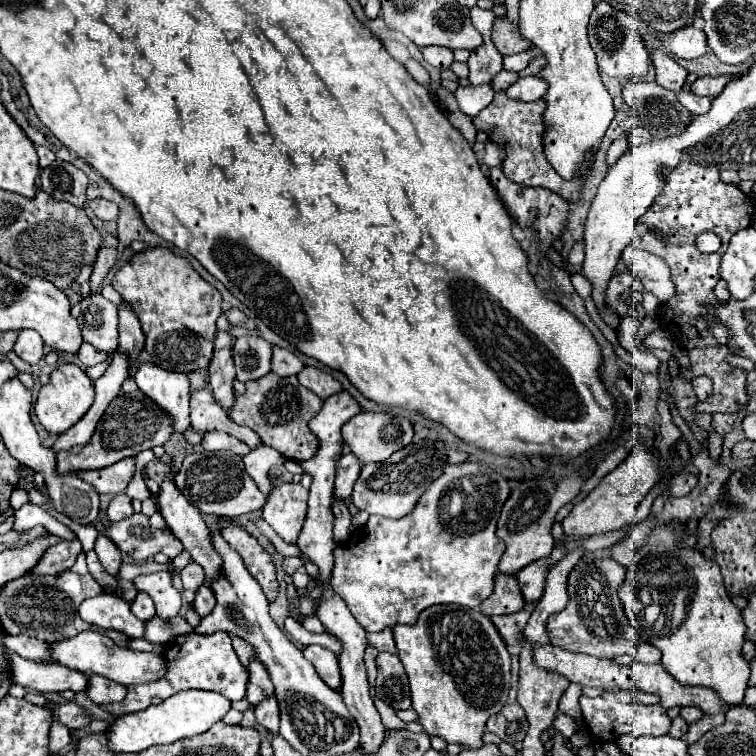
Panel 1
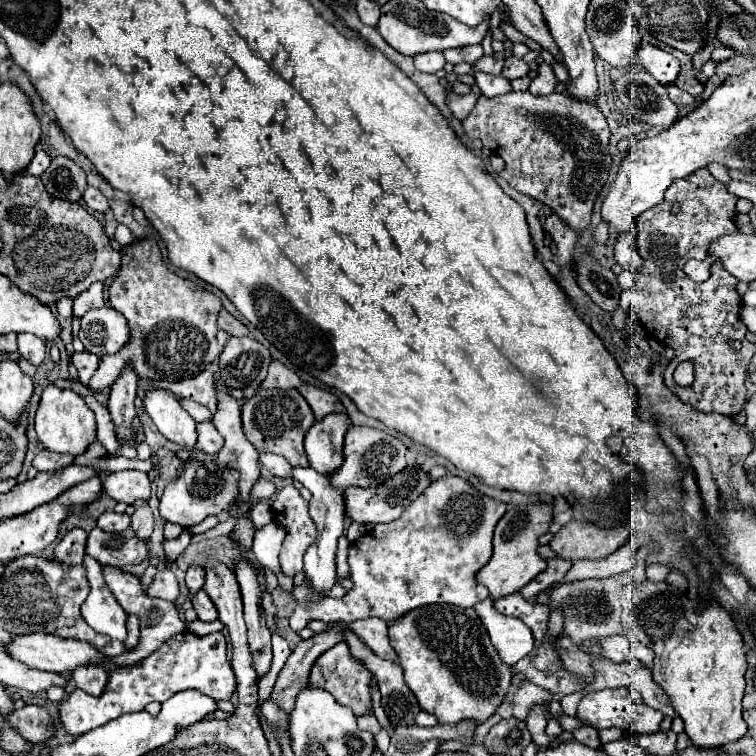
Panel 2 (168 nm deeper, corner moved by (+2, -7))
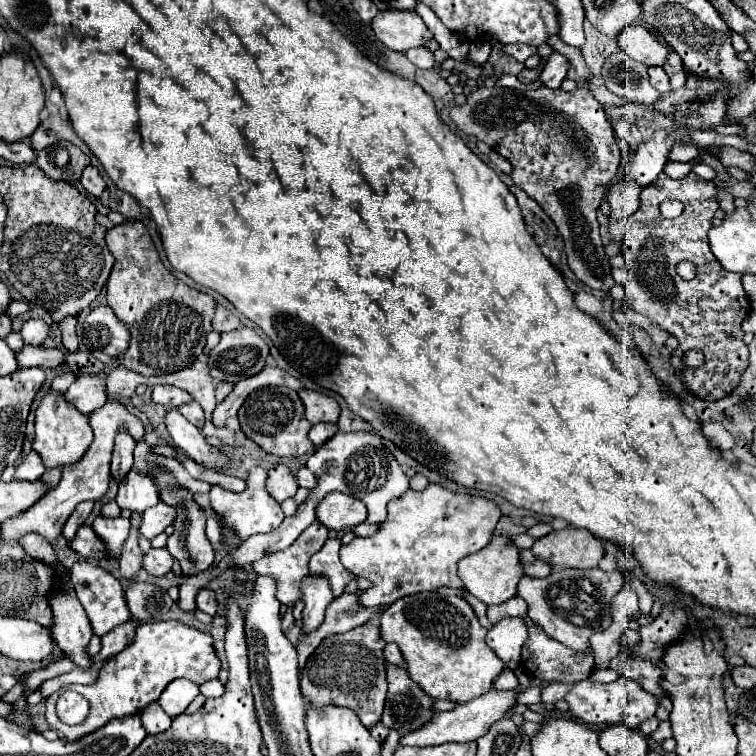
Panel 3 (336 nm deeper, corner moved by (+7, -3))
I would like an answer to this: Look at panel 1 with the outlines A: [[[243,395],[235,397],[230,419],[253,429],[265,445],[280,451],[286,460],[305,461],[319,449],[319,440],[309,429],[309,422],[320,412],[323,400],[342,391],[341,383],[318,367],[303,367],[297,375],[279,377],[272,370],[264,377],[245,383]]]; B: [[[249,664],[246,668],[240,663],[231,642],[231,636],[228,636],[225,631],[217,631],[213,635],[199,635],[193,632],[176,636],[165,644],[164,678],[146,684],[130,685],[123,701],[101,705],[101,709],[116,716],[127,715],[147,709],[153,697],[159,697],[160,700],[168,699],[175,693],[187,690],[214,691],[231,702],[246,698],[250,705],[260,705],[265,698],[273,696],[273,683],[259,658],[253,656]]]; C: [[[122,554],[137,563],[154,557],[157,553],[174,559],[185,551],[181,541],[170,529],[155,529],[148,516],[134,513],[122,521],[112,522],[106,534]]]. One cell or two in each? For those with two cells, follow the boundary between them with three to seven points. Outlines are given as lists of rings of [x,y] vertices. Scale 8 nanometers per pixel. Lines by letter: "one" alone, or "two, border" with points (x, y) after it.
A: two, border (296, 375), (297, 380), (305, 388), (309, 388), (323, 399)
B: two, border (247, 667), (248, 680), (245, 697)
C: one

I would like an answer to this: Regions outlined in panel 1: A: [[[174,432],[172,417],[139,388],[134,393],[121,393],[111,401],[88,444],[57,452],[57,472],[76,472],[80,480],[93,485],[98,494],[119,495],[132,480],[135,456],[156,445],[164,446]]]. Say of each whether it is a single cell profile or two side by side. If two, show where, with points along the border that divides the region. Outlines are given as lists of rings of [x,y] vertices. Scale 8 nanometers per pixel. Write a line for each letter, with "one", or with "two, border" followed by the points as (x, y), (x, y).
A: two, border (134, 457), (123, 458), (106, 467), (84, 469), (76, 472)

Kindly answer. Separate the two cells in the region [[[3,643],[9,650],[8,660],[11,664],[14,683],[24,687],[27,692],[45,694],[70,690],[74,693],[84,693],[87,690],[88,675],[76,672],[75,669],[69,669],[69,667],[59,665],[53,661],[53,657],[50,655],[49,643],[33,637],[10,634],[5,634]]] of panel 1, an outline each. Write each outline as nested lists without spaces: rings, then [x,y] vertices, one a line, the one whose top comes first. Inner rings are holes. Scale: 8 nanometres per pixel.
[[[5,634],[3,643],[9,652],[17,653],[23,659],[28,659],[28,661],[43,664],[56,663],[50,655],[49,643],[33,637],[10,634]]]
[[[9,652],[8,660],[14,683],[21,685],[32,694],[60,693],[68,690],[84,693],[88,688],[88,675],[64,665],[52,662],[35,663],[13,652]]]

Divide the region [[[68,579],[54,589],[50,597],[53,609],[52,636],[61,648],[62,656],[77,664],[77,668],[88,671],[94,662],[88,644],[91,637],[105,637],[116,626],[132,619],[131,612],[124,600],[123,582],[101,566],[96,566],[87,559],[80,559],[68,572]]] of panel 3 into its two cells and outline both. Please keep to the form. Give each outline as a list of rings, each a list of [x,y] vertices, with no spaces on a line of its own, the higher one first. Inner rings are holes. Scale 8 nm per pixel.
[[[87,559],[75,562],[68,575],[71,575],[68,576],[68,579],[74,587],[77,599],[87,613],[93,635],[105,637],[107,632],[132,619],[131,612],[124,600],[124,584],[119,577],[113,576],[101,566],[88,562]]]
[[[69,579],[54,589],[50,602],[53,609],[53,626],[50,630],[57,646],[61,648],[62,656],[77,664],[77,668],[88,671],[94,667],[88,651],[93,630]]]

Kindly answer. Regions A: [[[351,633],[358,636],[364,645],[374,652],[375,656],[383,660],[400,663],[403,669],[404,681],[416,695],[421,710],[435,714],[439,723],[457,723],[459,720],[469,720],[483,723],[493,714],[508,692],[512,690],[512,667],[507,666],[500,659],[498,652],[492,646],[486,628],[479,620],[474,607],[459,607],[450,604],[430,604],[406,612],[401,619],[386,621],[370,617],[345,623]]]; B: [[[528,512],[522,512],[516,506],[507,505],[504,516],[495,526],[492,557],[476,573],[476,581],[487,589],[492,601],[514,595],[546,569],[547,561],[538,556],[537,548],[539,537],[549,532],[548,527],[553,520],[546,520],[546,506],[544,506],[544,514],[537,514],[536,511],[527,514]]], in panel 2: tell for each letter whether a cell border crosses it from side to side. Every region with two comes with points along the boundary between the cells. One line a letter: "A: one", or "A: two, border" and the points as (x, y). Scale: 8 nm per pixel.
A: two, border (388, 623), (387, 638), (397, 654), (399, 662)
B: one

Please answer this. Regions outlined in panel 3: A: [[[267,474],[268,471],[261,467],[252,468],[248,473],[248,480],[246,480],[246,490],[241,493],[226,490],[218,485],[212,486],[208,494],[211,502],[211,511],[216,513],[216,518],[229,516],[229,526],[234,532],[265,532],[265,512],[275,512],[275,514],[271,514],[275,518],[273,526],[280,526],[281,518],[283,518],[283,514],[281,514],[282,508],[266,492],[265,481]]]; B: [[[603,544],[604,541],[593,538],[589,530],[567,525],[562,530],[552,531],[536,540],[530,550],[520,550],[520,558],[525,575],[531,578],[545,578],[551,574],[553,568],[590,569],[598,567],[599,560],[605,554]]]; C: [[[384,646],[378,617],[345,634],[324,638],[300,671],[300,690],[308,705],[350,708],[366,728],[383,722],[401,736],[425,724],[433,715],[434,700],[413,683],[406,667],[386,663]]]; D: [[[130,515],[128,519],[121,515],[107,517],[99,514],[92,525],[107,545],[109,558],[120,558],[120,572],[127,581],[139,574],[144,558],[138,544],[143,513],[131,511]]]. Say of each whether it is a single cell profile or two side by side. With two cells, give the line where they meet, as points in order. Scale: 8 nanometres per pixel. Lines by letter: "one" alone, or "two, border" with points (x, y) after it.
A: one
B: two, border (530, 548), (541, 558), (552, 568)
C: two, border (386, 663), (384, 665), (384, 672), (387, 688), (380, 721)
D: two, border (130, 519), (129, 530), (121, 545), (119, 557)

